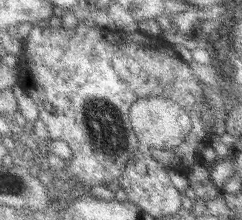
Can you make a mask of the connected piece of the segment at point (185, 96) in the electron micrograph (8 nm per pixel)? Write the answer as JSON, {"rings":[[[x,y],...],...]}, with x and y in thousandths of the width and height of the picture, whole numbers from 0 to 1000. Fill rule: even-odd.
{"rings":[[[364,82],[351,91],[318,95],[318,118],[302,132],[252,123],[207,123],[178,105],[140,109],[128,141],[120,145],[116,168],[91,191],[95,218],[79,255],[79,295],[70,300],[74,318],[74,373],[95,409],[145,455],[157,495],[165,500],[161,545],[132,568],[136,618],[149,623],[157,641],[207,645],[219,641],[260,641],[277,650],[285,673],[302,682],[302,709],[293,723],[273,727],[273,782],[281,809],[298,827],[335,827],[347,836],[351,855],[401,836],[442,836],[459,818],[492,818],[508,777],[521,773],[525,741],[554,714],[554,695],[570,686],[583,668],[570,623],[550,600],[545,559],[533,545],[533,491],[566,464],[566,455],[587,441],[607,436],[657,436],[686,441],[690,450],[719,450],[756,495],[773,500],[793,541],[793,591],[777,627],[744,668],[727,668],[711,682],[665,677],[645,691],[645,705],[665,741],[702,768],[723,764],[723,773],[773,773],[789,755],[826,732],[831,686],[855,664],[868,664],[880,623],[888,618],[888,595],[872,595],[872,559],[893,559],[880,527],[880,505],[872,491],[843,464],[839,445],[839,405],[822,355],[806,350],[789,300],[773,291],[773,273],[756,273],[756,255],[740,255],[740,236],[723,236],[723,218],[711,214],[711,200],[694,191],[690,177],[669,173],[665,159],[607,159],[607,145],[566,136],[554,118],[533,123],[488,123],[475,127],[413,127],[397,114],[376,123],[360,114]],[[818,482],[839,482],[839,514],[822,514]]]}

